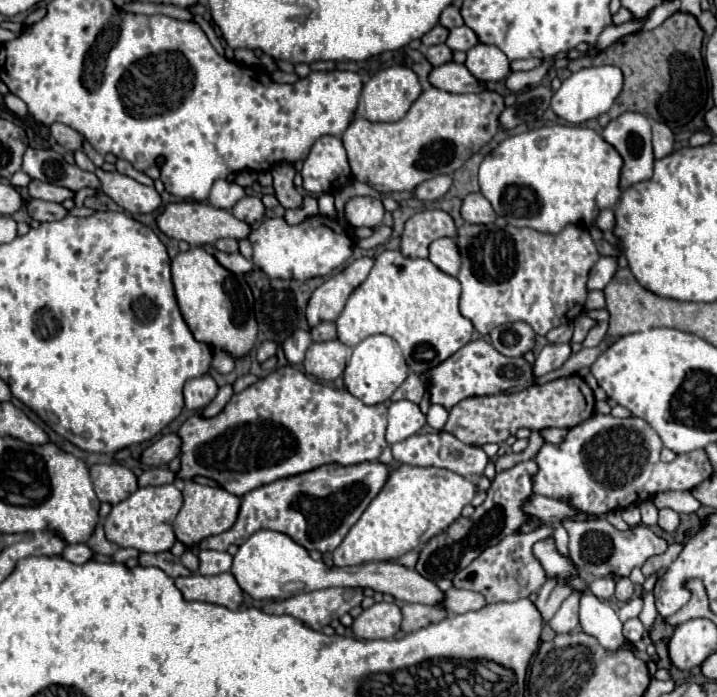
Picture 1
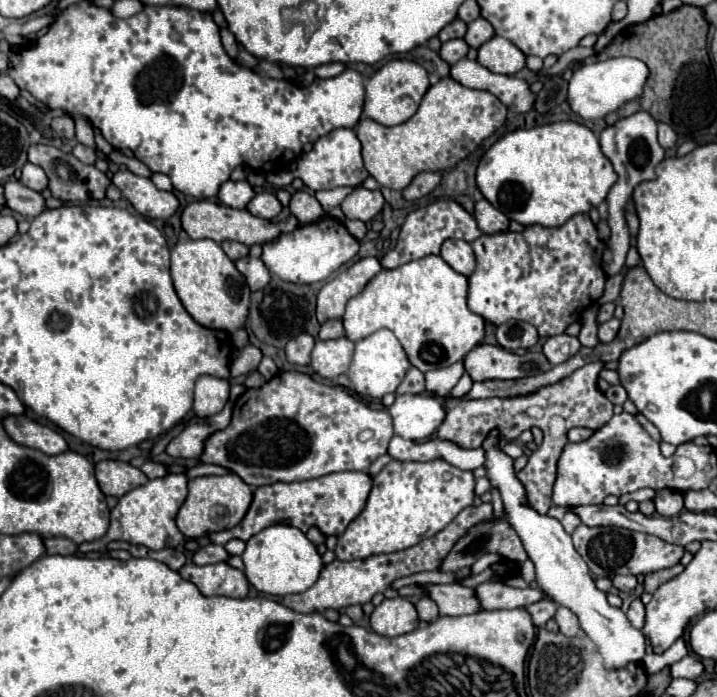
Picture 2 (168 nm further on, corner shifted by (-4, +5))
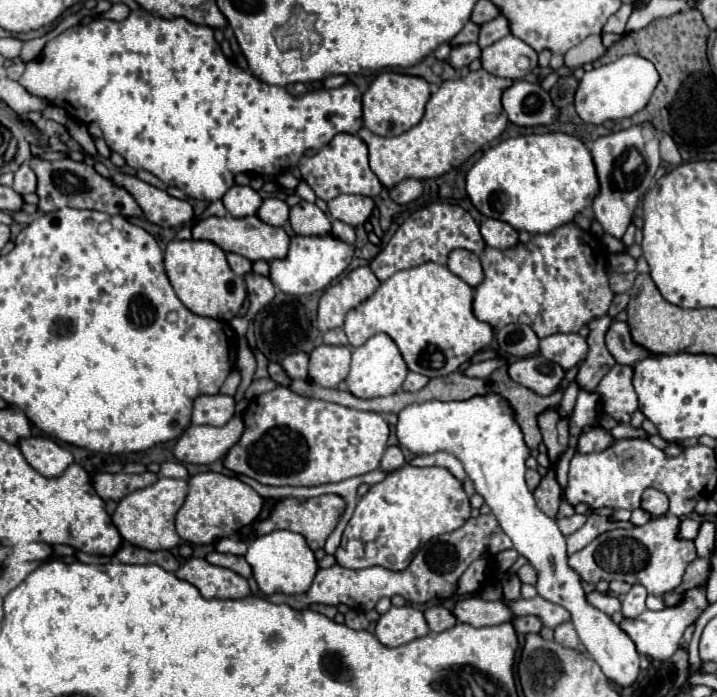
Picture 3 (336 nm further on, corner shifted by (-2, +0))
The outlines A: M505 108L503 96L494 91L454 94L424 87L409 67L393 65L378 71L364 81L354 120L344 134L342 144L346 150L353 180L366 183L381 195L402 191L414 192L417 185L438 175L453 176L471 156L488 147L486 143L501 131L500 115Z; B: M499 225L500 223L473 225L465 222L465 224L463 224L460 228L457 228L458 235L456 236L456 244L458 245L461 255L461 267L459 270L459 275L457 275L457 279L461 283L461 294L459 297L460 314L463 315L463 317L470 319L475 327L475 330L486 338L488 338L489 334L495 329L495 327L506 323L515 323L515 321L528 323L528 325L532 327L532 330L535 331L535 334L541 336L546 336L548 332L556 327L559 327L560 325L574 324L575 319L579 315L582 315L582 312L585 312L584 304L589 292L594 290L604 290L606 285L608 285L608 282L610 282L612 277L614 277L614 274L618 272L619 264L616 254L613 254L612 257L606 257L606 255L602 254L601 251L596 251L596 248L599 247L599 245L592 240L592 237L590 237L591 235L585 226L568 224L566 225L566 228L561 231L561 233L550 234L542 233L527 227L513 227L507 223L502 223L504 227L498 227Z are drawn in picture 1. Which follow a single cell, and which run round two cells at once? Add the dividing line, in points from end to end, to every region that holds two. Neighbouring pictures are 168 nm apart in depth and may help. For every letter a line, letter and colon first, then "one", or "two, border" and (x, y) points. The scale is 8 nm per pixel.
A: two, border (425, 88), (409, 106), (407, 111), (397, 120), (391, 122), (373, 121), (356, 115)
B: two, border (602, 254), (589, 270), (586, 282), (586, 287), (589, 291)

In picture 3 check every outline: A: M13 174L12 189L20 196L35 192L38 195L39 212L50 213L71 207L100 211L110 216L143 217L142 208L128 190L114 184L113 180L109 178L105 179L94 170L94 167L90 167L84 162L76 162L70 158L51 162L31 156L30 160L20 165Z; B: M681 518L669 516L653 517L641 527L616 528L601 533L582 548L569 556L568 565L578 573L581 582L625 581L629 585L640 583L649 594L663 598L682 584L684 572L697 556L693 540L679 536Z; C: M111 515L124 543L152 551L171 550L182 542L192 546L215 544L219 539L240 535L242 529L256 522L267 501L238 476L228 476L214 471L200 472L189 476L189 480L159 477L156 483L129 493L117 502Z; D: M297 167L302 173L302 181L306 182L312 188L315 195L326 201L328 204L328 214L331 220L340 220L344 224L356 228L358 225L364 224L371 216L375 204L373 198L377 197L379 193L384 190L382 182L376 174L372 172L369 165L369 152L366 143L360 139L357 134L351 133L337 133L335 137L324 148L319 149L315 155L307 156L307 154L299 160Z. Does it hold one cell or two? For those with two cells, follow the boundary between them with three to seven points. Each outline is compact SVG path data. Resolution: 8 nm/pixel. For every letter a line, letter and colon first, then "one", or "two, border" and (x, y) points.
A: two, border (28, 162), (36, 178), (35, 192)
B: one
C: two, border (187, 481), (187, 494), (174, 518), (175, 531), (182, 541)
D: two, border (372, 198), (362, 194), (340, 193), (326, 201)

